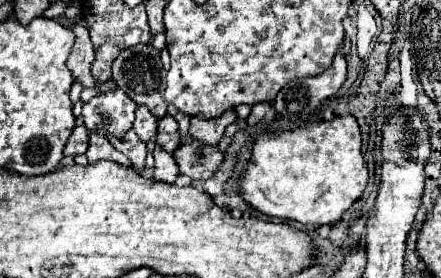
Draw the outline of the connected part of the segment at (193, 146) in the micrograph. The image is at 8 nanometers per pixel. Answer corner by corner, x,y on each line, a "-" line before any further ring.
189,141
181,145
173,155
181,173
195,181
211,179
223,163
223,153
217,147
205,145
201,141

